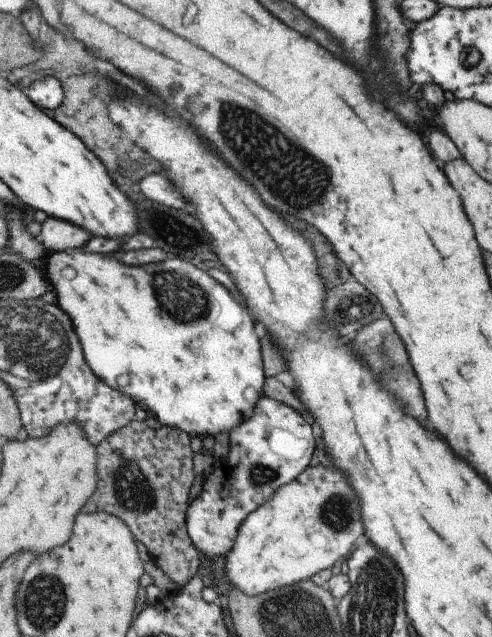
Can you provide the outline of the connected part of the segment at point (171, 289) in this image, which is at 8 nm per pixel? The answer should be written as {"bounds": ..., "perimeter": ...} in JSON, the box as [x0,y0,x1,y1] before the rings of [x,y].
{"bounds":[44,248,266,438],"perimeter":[[[80,248],[76,250],[68,249],[63,251],[48,251],[44,258],[46,278],[50,282],[50,289],[56,293],[55,303],[70,316],[74,330],[80,338],[82,344],[83,355],[92,372],[103,380],[108,386],[128,395],[136,404],[148,414],[166,427],[172,427],[186,431],[190,436],[198,434],[200,438],[204,435],[218,434],[218,432],[230,432],[235,429],[236,425],[247,421],[250,418],[255,404],[260,398],[262,386],[266,382],[264,370],[262,370],[262,356],[260,356],[260,338],[254,332],[254,322],[248,314],[248,310],[244,306],[240,306],[236,302],[236,298],[222,286],[218,284],[214,278],[210,278],[206,272],[198,270],[196,266],[174,258],[174,260],[166,260],[166,262],[156,262],[156,264],[146,264],[146,266],[126,266],[120,260],[116,260],[114,256],[106,256],[106,254],[90,254],[84,252]]]}

